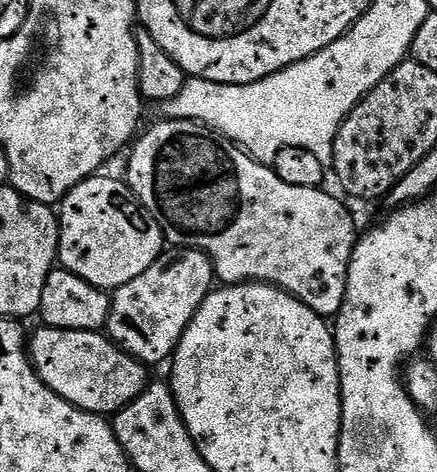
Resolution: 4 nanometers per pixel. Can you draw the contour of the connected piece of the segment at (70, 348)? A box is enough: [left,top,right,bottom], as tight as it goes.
[27,327,150,414]

